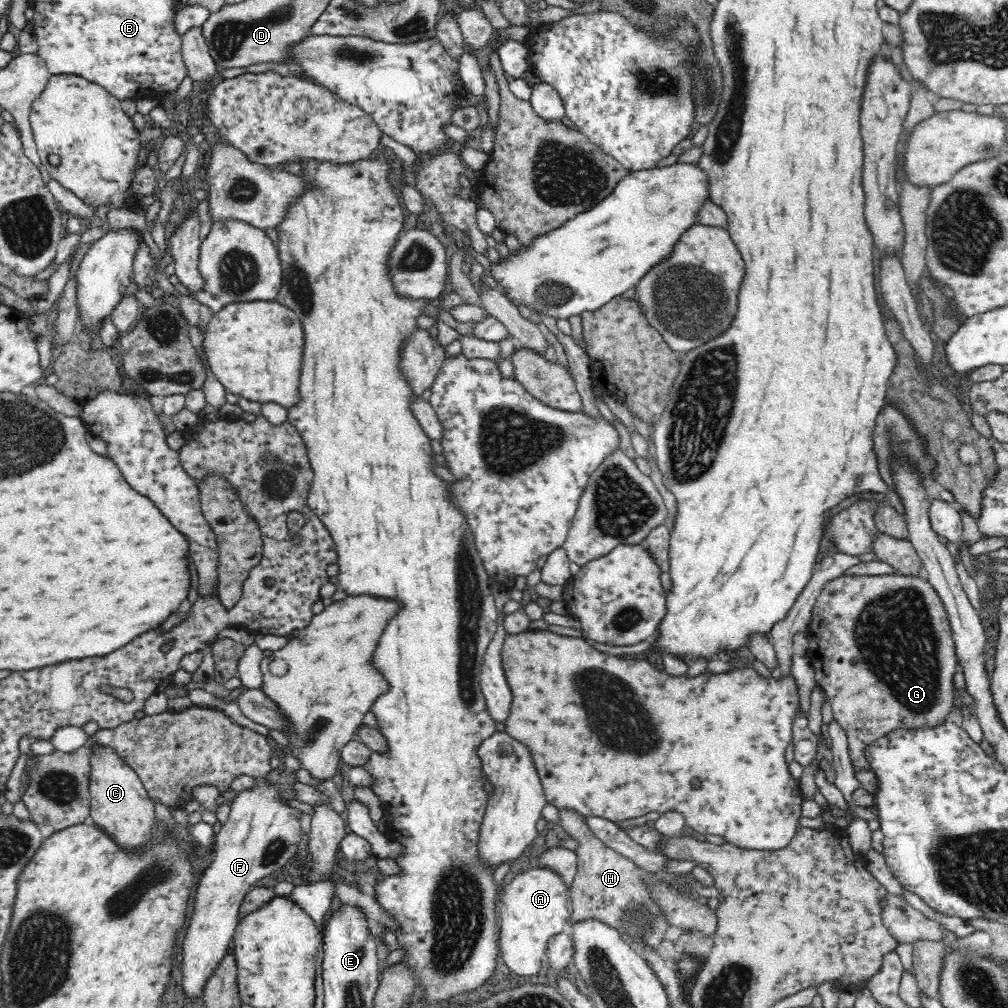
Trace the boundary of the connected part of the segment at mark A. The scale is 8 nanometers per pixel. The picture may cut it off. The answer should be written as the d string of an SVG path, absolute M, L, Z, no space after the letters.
M546 865L534 866L528 872L519 873L516 876L509 877L501 887L499 900L500 904L500 926L499 943L501 956L505 964L510 968L513 974L518 976L532 976L536 972L546 972L545 956L547 954L547 944L556 934L564 932L564 926L571 922L570 910L568 906L572 904L568 885L562 879L558 871Z

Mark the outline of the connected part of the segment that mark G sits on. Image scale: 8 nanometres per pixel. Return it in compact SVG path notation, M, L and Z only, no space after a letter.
M884 575L884 576L848 576L848 578L836 578L820 592L816 606L812 611L810 624L807 626L807 634L809 640L809 650L807 657L812 664L815 672L815 680L822 690L824 690L825 699L828 700L830 708L833 712L833 720L835 720L847 734L847 743L849 755L852 759L853 767L856 771L869 770L868 761L865 759L865 748L876 737L882 736L884 733L890 732L898 727L925 727L926 725L937 725L941 723L955 706L955 690L953 676L959 670L957 666L957 658L955 655L954 641L952 640L952 631L949 623L947 612L944 605L934 590L934 587L927 581L925 577L921 578L905 578L900 575Z

